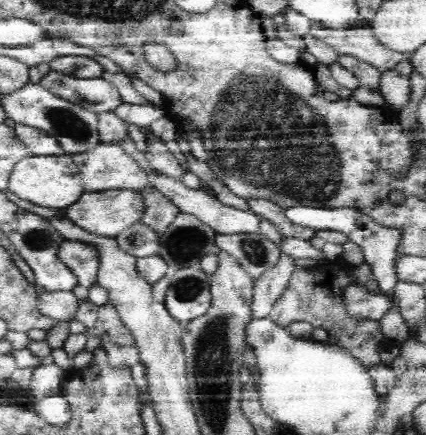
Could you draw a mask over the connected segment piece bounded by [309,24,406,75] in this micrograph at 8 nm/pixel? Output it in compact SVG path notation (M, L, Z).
M314 24L309 33L328 44L339 55L354 56L371 64L376 75L394 70L398 62L406 60L404 53L382 46L373 36L368 26L332 30L331 28L322 27L320 24Z

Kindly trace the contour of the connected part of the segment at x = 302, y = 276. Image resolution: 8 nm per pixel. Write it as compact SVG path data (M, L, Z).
M364 262L356 270L322 270L322 266L308 269L298 269L292 274L286 291L274 303L269 317L278 326L287 327L291 322L310 322L314 328L324 328L328 333L327 344L345 348L354 358L364 363L364 366L380 365L380 350L388 343L384 339L378 319L352 317L344 302L345 291L350 286L364 286L370 291L379 290L374 279L372 268Z

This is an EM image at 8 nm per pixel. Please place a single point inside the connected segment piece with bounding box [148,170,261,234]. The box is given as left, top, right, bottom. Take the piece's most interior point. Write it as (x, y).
(224, 219)

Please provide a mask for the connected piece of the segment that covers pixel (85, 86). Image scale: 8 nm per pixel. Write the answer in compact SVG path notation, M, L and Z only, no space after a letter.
M51 70L39 83L57 97L76 103L98 115L112 112L123 103L118 89L102 77L74 78Z

